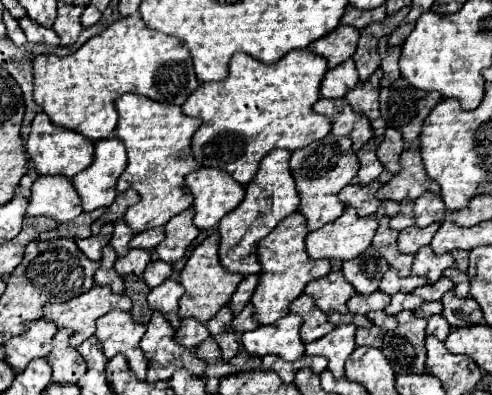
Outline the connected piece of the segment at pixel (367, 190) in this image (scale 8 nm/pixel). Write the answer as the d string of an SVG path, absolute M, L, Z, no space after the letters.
M378 180L370 184L348 184L340 190L340 202L344 206L352 206L358 216L374 216L380 208L380 200L376 200L376 192L382 184Z

